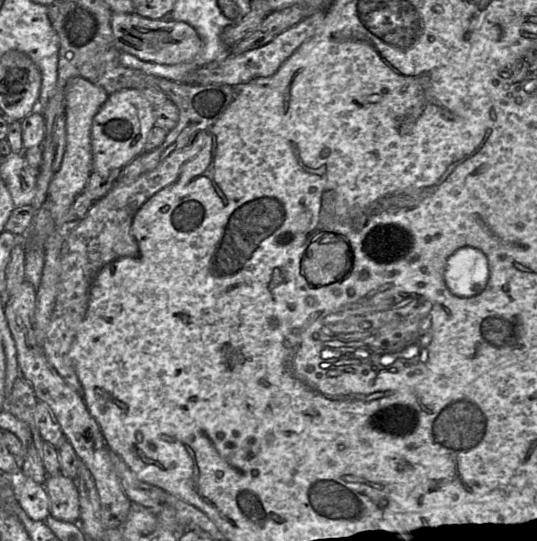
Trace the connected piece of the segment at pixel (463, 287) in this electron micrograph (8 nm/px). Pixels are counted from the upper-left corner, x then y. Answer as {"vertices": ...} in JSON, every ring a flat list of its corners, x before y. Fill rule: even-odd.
{"vertices":[[461,247,446,260,444,282,447,289,456,296,477,295,485,288,488,277,487,258,477,248]]}

